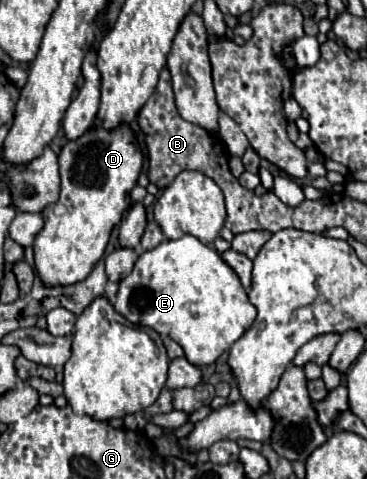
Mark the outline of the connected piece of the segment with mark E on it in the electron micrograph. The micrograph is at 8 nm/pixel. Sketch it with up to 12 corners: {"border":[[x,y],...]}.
{"border":[[193,235],[139,255],[115,311],[215,363],[257,315]]}

